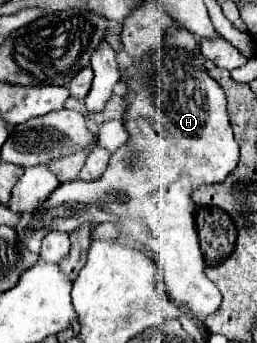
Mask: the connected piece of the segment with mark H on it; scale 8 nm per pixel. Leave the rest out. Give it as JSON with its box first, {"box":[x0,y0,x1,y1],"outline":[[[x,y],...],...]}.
{"box":[17,22,239,320],"outline":[[[173,22],[173,32],[169,32],[169,36],[163,36],[161,44],[149,58],[139,60],[129,68],[121,68],[121,74],[129,82],[131,92],[123,120],[129,140],[111,156],[109,168],[99,180],[65,182],[49,196],[49,200],[45,200],[45,204],[49,206],[37,212],[23,214],[17,224],[17,238],[31,252],[39,254],[43,236],[53,230],[71,234],[83,224],[97,226],[103,222],[115,222],[119,224],[121,232],[125,232],[131,240],[143,244],[159,256],[159,266],[171,300],[189,308],[189,312],[193,312],[197,320],[205,320],[221,306],[221,292],[203,272],[205,260],[199,248],[195,228],[195,204],[191,200],[191,192],[203,184],[215,184],[225,180],[237,166],[239,146],[233,140],[223,88],[205,72],[205,56],[201,56],[197,40],[199,38],[195,34]]]}

